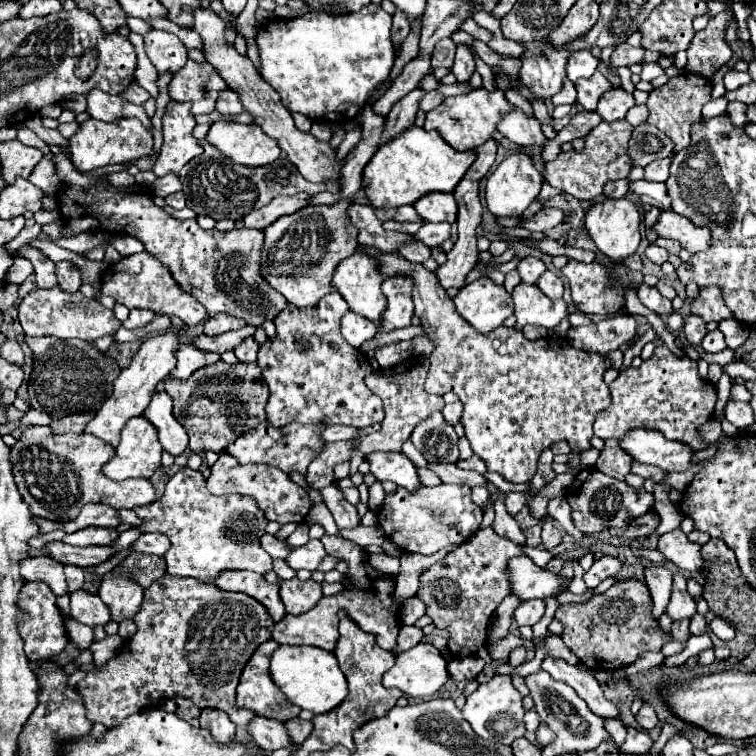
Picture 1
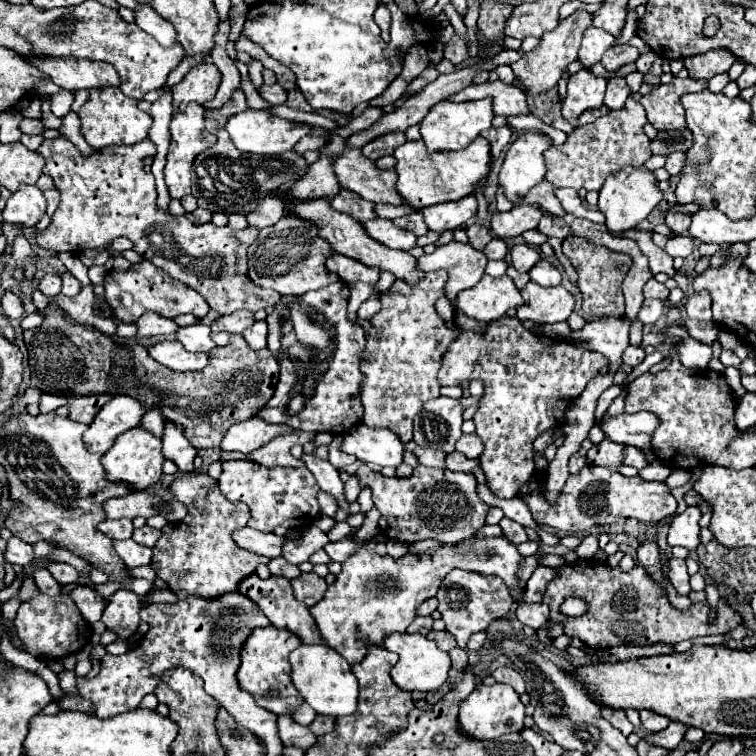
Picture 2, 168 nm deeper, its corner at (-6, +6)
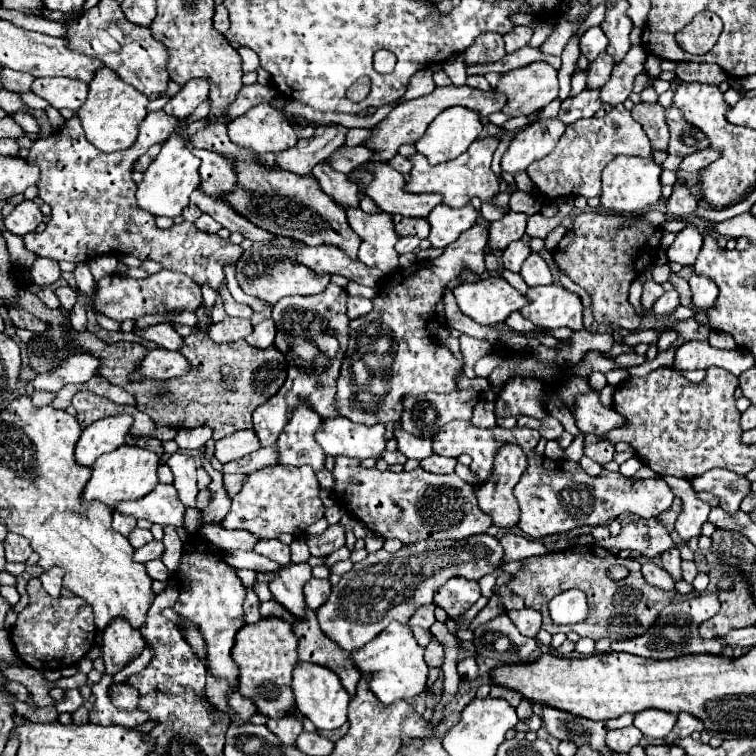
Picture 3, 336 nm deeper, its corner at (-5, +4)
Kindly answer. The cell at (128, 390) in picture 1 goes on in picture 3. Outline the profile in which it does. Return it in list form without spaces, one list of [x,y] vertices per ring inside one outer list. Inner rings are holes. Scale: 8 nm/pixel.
[[[122,413],[122,415],[100,419],[98,423],[92,423],[90,427],[86,427],[76,443],[78,463],[92,467],[92,463],[102,453],[114,451],[116,447],[124,445],[124,439],[130,433],[132,423],[134,423],[134,417],[128,413]]]

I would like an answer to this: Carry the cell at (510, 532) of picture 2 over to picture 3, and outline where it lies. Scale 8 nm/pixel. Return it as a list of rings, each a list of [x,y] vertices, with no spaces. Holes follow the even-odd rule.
[[[506,533],[500,539],[500,543],[506,551],[506,561],[522,561],[522,559],[528,559],[528,557],[534,557],[534,555],[550,553],[544,543],[528,539],[528,537],[518,535],[518,533]]]

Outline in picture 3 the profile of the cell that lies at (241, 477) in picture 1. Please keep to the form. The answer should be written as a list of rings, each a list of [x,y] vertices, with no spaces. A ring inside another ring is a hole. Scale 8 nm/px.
[[[278,465],[262,471],[252,471],[246,475],[242,489],[232,497],[232,509],[222,521],[226,529],[246,529],[258,537],[278,537],[280,533],[292,533],[296,537],[304,535],[306,529],[324,517],[324,505],[318,497],[320,485],[310,467]]]

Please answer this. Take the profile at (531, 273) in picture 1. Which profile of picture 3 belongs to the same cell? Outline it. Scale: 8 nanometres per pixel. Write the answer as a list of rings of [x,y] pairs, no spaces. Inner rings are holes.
[[[514,241],[514,243],[510,243],[510,245],[504,249],[504,253],[502,253],[502,263],[504,263],[506,269],[510,269],[510,271],[514,271],[514,273],[520,273],[520,267],[522,267],[522,263],[528,259],[530,253],[532,253],[532,251],[530,251],[530,247],[528,247],[526,243]]]

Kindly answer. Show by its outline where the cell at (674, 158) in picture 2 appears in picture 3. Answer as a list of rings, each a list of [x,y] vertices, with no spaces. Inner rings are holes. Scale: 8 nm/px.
[[[702,149],[702,151],[696,151],[694,155],[686,155],[682,159],[678,169],[680,171],[692,171],[692,173],[696,173],[696,171],[708,167],[714,159],[718,159],[718,151],[714,151],[714,149]]]

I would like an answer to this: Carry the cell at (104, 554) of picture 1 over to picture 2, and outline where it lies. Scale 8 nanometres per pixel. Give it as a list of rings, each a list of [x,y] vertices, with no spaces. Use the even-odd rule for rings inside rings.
[[[133,539],[115,541],[113,545],[115,545],[117,555],[125,561],[125,565],[127,565],[129,569],[139,567],[139,565],[149,565],[149,563],[151,563],[151,549],[139,545],[139,543],[135,543]]]

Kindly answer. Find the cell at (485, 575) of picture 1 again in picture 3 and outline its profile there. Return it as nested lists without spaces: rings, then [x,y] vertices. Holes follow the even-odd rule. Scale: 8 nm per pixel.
[[[452,577],[446,585],[442,585],[436,595],[434,603],[440,605],[450,617],[458,617],[460,613],[468,611],[478,599],[482,597],[478,581],[468,581],[464,577]]]

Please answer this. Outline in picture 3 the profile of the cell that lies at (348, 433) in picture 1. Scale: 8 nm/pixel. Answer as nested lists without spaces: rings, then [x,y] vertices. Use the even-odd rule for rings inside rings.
[[[274,443],[274,447],[262,447],[254,453],[250,453],[248,457],[226,463],[222,473],[250,473],[256,469],[266,469],[266,467],[274,467],[274,465],[278,465],[276,443]]]

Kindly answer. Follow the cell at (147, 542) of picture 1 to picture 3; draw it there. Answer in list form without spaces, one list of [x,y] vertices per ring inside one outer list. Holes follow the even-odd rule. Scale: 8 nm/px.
[[[136,527],[136,529],[130,533],[128,541],[130,541],[130,545],[132,545],[134,549],[138,549],[138,547],[154,541],[154,537],[152,537],[152,533],[150,533],[148,529],[138,529],[138,527]]]

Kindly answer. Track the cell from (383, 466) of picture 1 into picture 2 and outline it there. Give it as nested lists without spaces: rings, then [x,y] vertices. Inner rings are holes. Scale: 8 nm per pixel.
[[[365,423],[355,425],[343,433],[341,451],[355,455],[363,463],[377,463],[381,467],[397,467],[403,461],[403,443],[389,429],[367,427]]]

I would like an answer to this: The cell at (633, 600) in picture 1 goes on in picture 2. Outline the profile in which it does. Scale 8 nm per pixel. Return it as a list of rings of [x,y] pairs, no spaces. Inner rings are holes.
[[[585,559],[579,563],[579,567],[557,567],[557,577],[549,581],[543,603],[547,603],[551,609],[549,623],[559,623],[565,635],[579,637],[587,647],[605,649],[615,645],[651,645],[657,641],[675,645],[683,639],[695,639],[701,635],[725,635],[743,623],[741,615],[723,599],[717,603],[717,617],[713,623],[709,623],[711,605],[707,601],[691,603],[691,607],[685,611],[675,609],[667,601],[665,591],[647,575],[641,565],[635,565],[629,573],[623,573],[619,567],[609,567],[607,563],[595,559]],[[567,595],[583,597],[589,603],[589,613],[575,619],[563,617],[559,605]]]

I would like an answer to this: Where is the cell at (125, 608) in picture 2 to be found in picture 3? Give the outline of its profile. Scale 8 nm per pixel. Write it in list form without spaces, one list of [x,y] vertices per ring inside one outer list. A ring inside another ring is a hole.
[[[116,619],[102,631],[102,657],[106,663],[106,673],[118,673],[130,659],[140,655],[146,647],[140,631],[134,631],[124,619]]]

